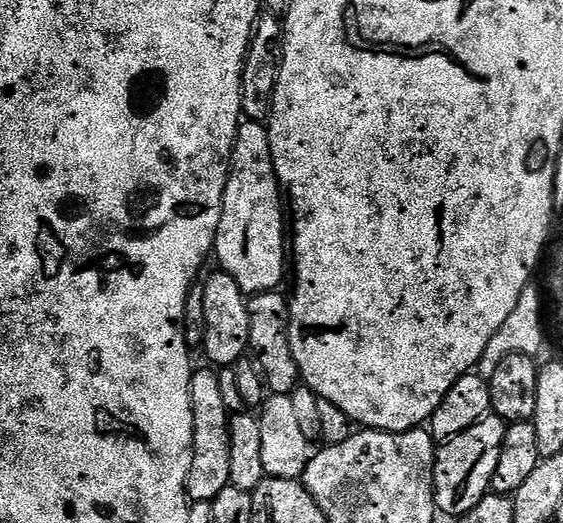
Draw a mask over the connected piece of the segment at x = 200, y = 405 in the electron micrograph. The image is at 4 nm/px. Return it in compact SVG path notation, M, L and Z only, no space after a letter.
M214 368L206 369L210 370L195 369L190 375L190 399L194 413L194 455L186 481L186 493L191 503L213 503L214 498L220 496L220 492L224 492L224 488L230 485L228 448L231 415L228 413L228 394L224 386L222 390L222 382L218 379L219 371Z

